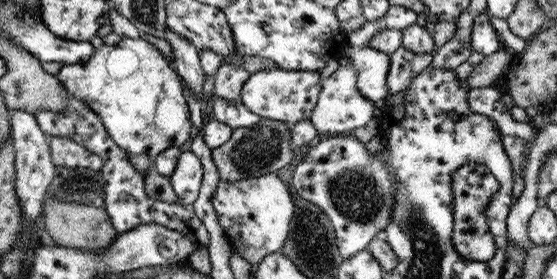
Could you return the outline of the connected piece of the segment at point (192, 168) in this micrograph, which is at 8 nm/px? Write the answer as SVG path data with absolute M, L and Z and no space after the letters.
M181 151L175 168L169 175L169 184L177 196L179 205L191 207L197 198L202 179L202 166L193 152Z

